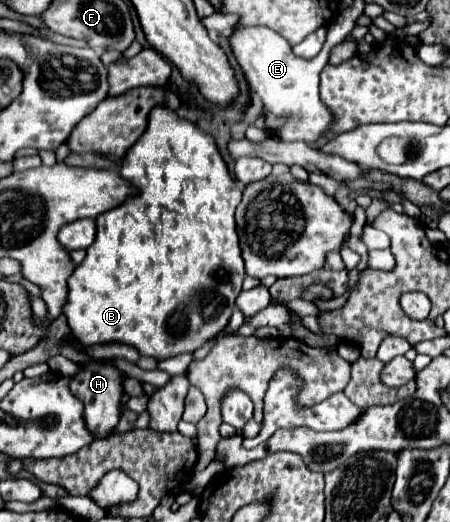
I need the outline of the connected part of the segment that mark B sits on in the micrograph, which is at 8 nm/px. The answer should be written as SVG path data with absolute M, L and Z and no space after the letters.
M158 105L150 111L144 135L122 159L120 177L128 179L138 193L120 207L96 217L96 239L68 279L70 291L64 311L68 325L84 345L118 341L134 345L140 355L150 355L158 361L196 351L224 331L234 301L242 291L246 273L234 221L234 209L242 193L234 193L234 179L214 137L200 131L196 123L180 119L176 111Z

